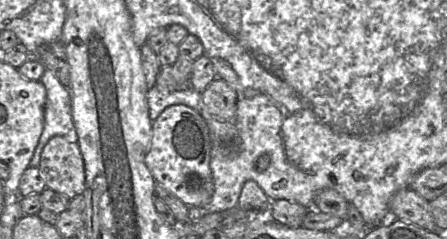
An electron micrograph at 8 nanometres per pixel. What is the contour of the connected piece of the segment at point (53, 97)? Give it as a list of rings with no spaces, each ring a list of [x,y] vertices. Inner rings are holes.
[[[47,69],[40,81],[46,88],[44,125],[38,144],[30,160],[30,167],[38,167],[44,146],[54,136],[63,136],[69,142],[78,142],[72,118],[72,99],[69,90],[61,84],[55,73]]]

